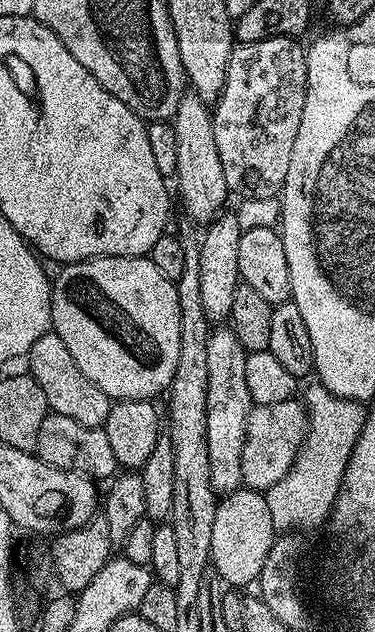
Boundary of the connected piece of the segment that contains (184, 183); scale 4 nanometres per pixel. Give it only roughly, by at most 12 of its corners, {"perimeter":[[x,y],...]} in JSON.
{"perimeter":[[194,92],[177,104],[179,194],[192,223],[229,199],[212,107]]}

